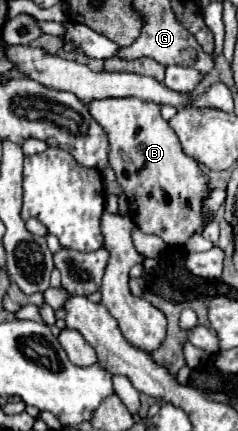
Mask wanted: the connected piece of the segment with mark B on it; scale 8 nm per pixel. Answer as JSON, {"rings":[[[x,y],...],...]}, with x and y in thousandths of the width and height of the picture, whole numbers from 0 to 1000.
{"rings":[[[437,227],[370,237],[387,274],[437,297],[462,329],[462,390],[487,399],[496,427],[521,436],[546,469],[546,506],[563,520],[613,538],[672,548],[697,566],[773,566],[849,520],[840,520],[840,464],[874,445],[874,422],[832,390],[832,376],[782,362],[756,343],[739,306],[672,269],[655,237],[605,237],[588,227]]]}

